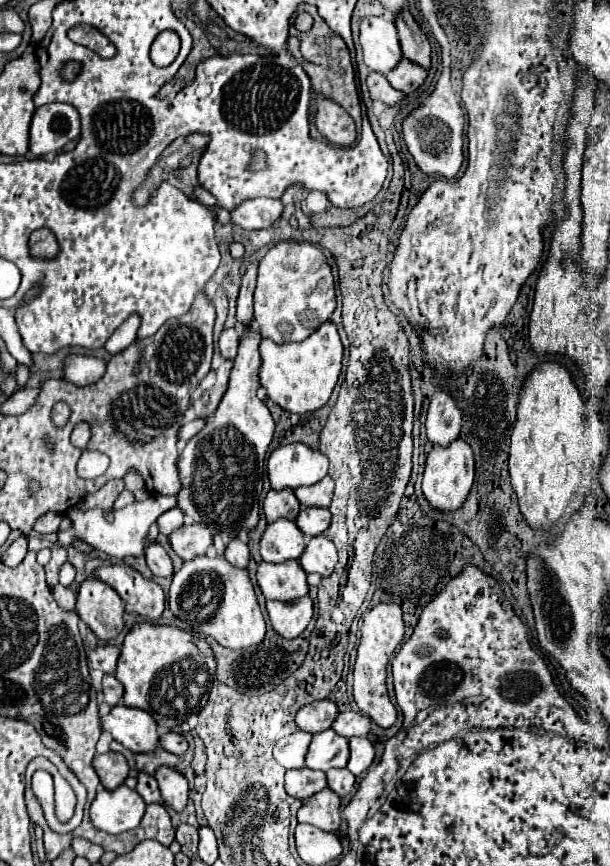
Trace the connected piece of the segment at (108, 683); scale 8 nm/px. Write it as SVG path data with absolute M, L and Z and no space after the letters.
M108 674L102 680L102 692L104 692L104 702L110 706L116 706L122 702L124 686L114 678L114 674Z

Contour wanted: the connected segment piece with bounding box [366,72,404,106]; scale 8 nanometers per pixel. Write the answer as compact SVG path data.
M370 72L366 82L368 82L368 90L370 90L372 100L382 100L386 106L398 106L404 100L404 94L398 92L398 90L394 90L388 84L386 76L382 76L382 74Z

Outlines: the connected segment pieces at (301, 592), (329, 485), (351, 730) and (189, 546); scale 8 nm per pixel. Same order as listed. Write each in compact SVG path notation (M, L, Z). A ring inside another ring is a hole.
M286 560L282 564L262 562L258 566L256 580L266 600L292 602L302 596L308 596L306 572L296 560Z
M324 476L318 484L294 490L302 506L324 506L324 508L330 506L332 492L334 492L334 480L330 476Z
M348 710L348 712L342 712L338 714L338 718L334 720L332 724L332 730L344 738L352 738L352 736L366 736L368 730L370 730L370 718L360 714L360 712L354 712L354 710Z
M184 524L170 536L172 550L182 558L190 560L196 556L204 556L212 544L212 532L200 524Z

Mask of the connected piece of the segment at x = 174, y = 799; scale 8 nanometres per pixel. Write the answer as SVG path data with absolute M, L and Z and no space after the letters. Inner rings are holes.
M160 768L156 774L164 804L176 812L184 812L188 804L188 780L172 768Z

